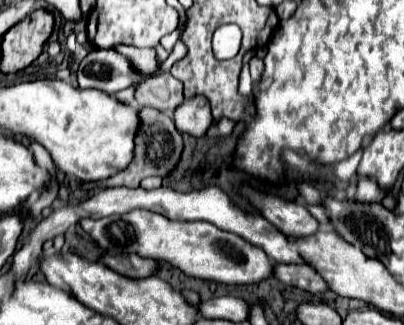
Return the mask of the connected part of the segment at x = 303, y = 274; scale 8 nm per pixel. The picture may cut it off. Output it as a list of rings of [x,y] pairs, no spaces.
[[[275,263],[273,267],[273,277],[279,281],[311,291],[311,293],[321,293],[325,291],[325,281],[307,265],[297,265],[297,263]]]

